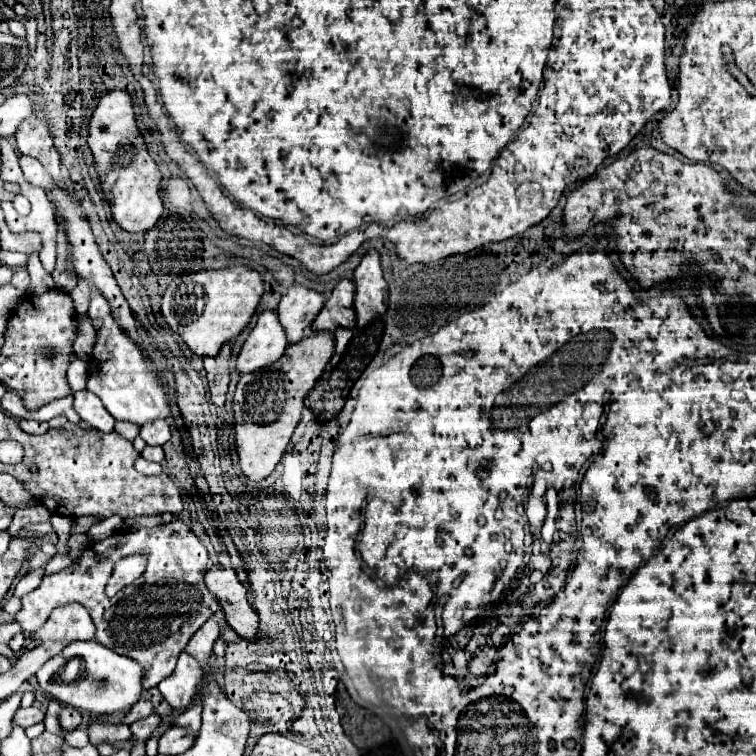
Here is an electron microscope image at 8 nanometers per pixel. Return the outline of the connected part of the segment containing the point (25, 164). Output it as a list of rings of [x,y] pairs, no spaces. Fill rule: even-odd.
[[[21,155],[21,157],[19,157],[19,163],[21,163],[21,169],[23,169],[25,179],[27,179],[33,187],[41,187],[41,189],[47,191],[47,193],[53,189],[53,179],[51,179],[51,175],[45,171],[45,167],[43,167],[37,159]]]

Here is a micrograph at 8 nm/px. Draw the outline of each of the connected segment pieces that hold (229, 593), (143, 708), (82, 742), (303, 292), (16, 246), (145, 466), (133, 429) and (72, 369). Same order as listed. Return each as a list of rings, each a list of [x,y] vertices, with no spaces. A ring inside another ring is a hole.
[[[225,567],[207,569],[207,589],[219,597],[219,603],[225,611],[227,623],[235,633],[247,641],[257,639],[259,635],[259,613],[247,599],[247,587],[239,583],[237,573]]]
[[[139,699],[139,701],[129,709],[129,713],[121,719],[121,723],[131,725],[133,721],[139,721],[139,719],[143,719],[143,717],[151,715],[151,713],[155,713],[153,703],[151,703],[151,701],[147,701],[147,699]]]
[[[75,729],[75,731],[69,731],[65,741],[71,745],[71,747],[85,747],[89,743],[89,737],[83,729]]]
[[[291,285],[285,291],[277,307],[277,313],[281,325],[287,329],[289,343],[295,343],[303,337],[305,327],[309,327],[317,313],[323,309],[323,303],[323,293],[307,289],[303,285]]]
[[[25,231],[21,235],[11,235],[11,233],[3,233],[1,235],[1,247],[7,251],[21,251],[21,253],[39,253],[43,243],[37,231]]]
[[[137,459],[135,469],[143,475],[161,475],[163,473],[163,467],[159,463],[151,463],[151,461],[145,461],[145,459]]]
[[[115,423],[115,433],[119,433],[121,437],[133,441],[139,435],[139,427],[131,425],[131,423]]]
[[[73,355],[71,363],[69,363],[69,369],[67,369],[67,379],[69,379],[71,391],[75,393],[75,391],[85,389],[87,377],[89,377],[89,361],[79,359],[77,355]]]

